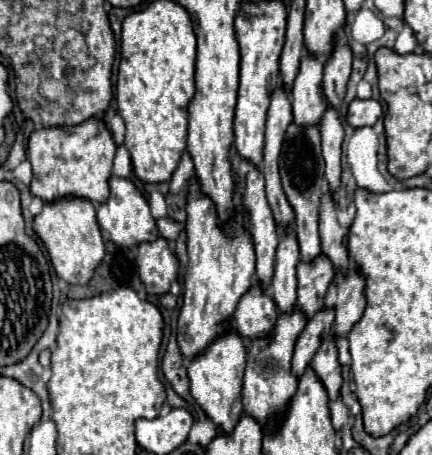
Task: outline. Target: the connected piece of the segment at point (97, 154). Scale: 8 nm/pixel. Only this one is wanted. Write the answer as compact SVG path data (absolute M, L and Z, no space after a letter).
M88 118L76 126L52 126L38 128L28 138L28 160L34 176L30 190L34 196L50 202L62 196L78 196L96 202L104 202L108 190L108 178L112 174L116 144L102 118Z

